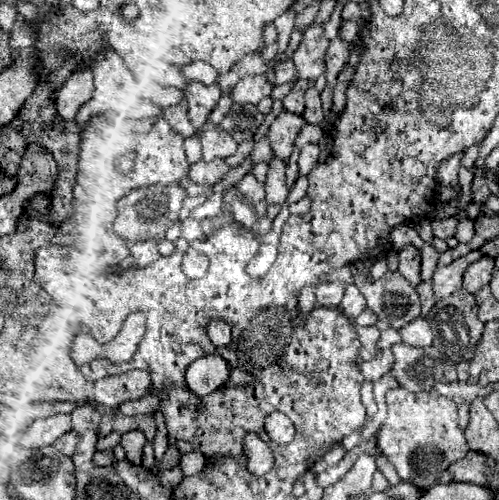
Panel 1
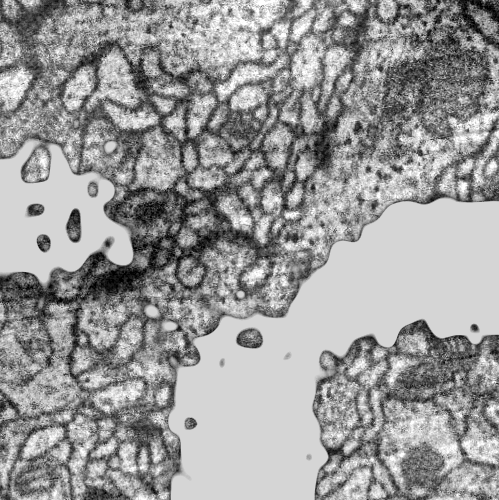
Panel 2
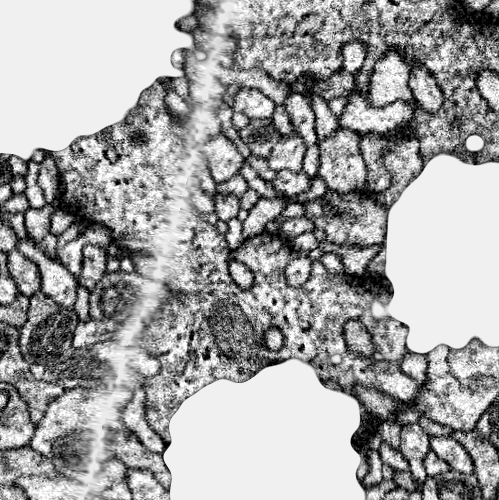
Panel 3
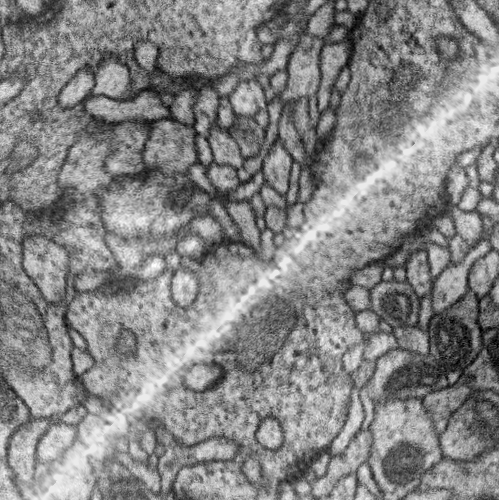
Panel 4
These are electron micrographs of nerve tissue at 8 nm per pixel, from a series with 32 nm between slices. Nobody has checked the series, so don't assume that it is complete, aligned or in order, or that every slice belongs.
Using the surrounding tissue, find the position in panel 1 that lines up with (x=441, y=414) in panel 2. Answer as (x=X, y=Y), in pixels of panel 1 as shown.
(x=445, y=406)

